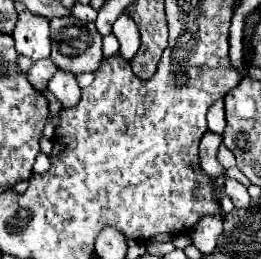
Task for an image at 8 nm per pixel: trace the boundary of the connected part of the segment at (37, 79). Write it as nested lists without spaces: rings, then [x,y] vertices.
[[[46,58],[44,62],[36,62],[36,64],[32,64],[32,68],[28,70],[28,80],[30,80],[30,84],[36,88],[36,90],[46,90],[46,84],[48,84],[48,80],[52,78],[52,74],[56,72],[56,68],[52,66],[52,60],[50,58]]]

